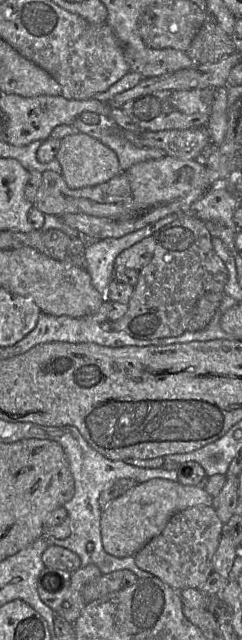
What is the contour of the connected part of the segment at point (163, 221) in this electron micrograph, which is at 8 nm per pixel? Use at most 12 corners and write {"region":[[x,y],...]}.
{"region":[[167,215],[119,238],[88,243],[85,269],[105,295],[116,257],[175,221]]}

